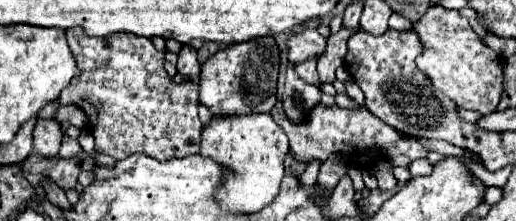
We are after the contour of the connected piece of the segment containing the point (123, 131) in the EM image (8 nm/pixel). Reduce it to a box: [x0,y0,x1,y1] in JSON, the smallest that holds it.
[58,28,202,160]

